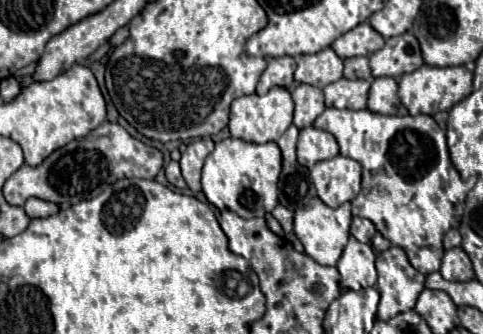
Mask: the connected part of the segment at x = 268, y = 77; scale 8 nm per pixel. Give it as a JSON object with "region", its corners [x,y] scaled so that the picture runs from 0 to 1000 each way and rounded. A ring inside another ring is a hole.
{"region":[[[580,168],[580,174],[559,174],[555,180],[555,204],[547,210],[547,222],[538,228],[534,281],[555,275],[567,257],[600,257],[609,240],[609,210],[613,210],[613,180],[605,168]]]}

